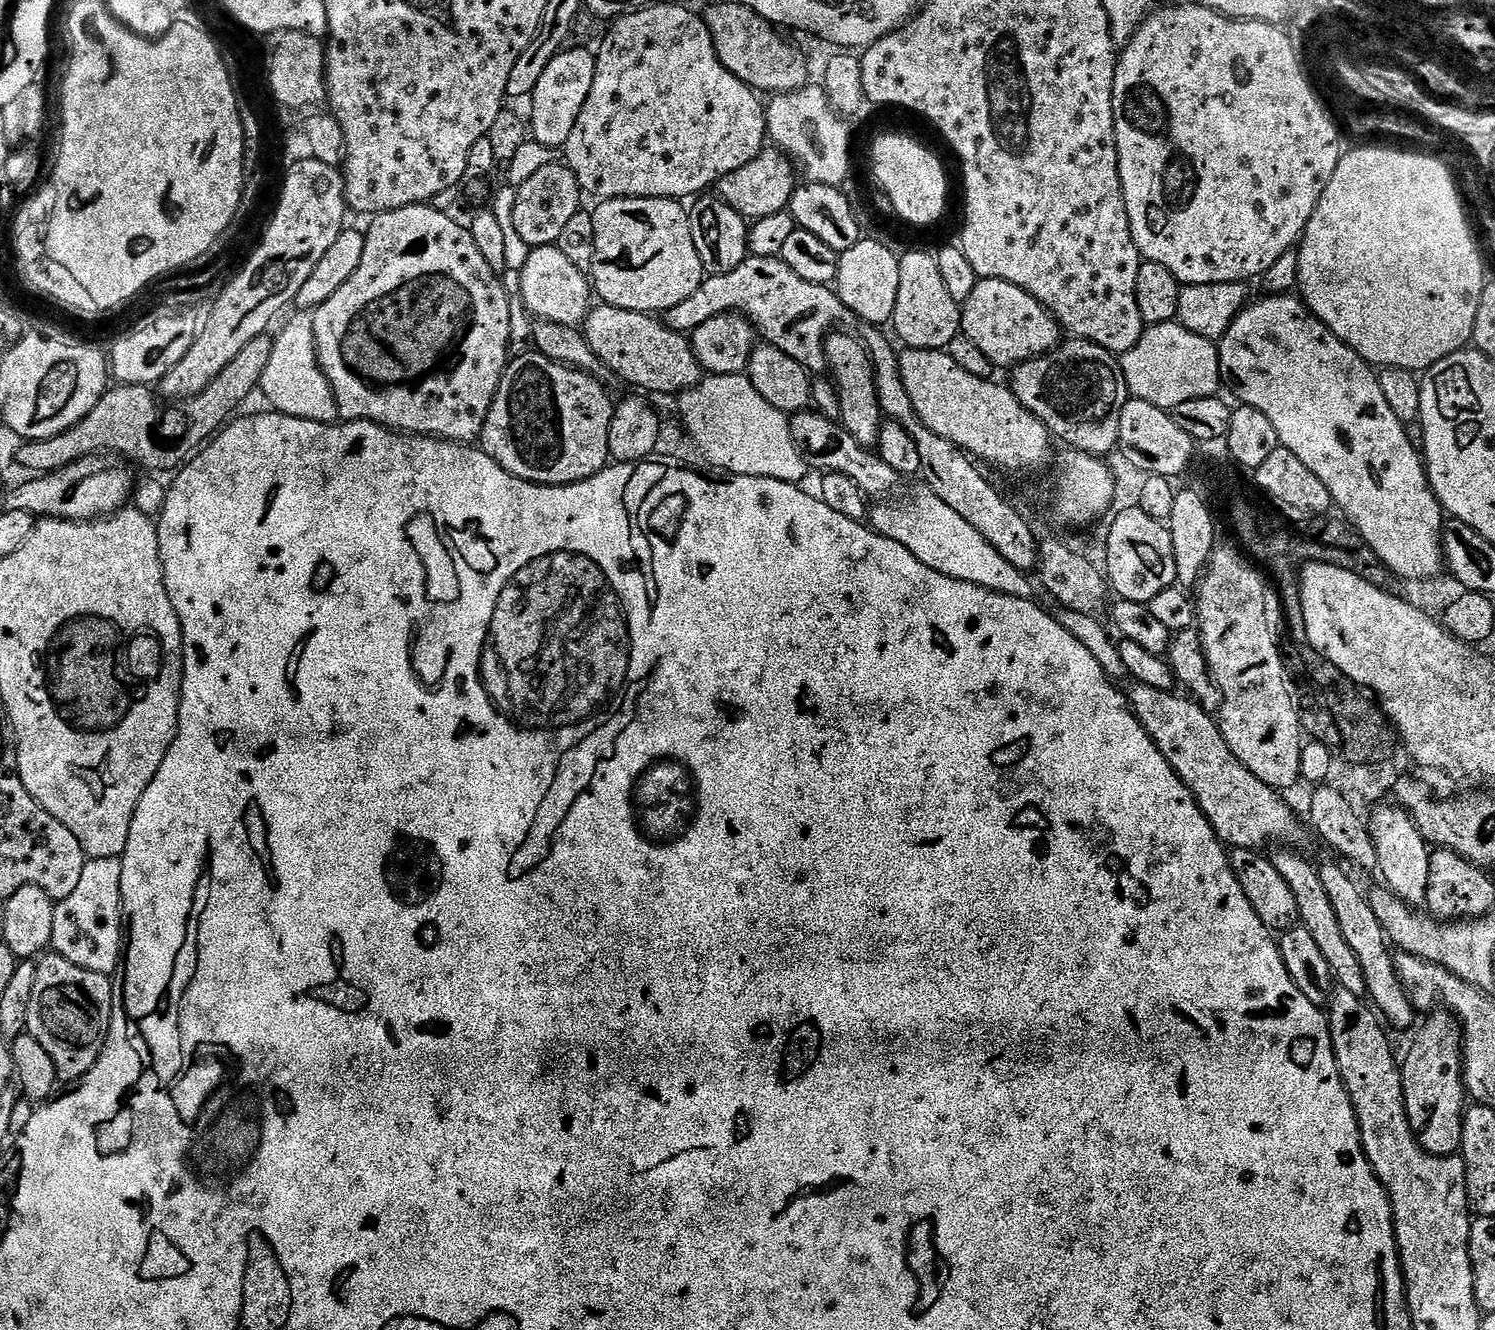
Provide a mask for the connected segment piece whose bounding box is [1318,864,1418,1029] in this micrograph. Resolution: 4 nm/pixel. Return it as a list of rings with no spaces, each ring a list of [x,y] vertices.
[[[1320,864],[1318,869],[1323,889],[1326,890],[1327,897],[1330,898],[1330,903],[1334,908],[1334,915],[1338,918],[1342,937],[1349,943],[1350,948],[1357,955],[1358,962],[1361,963],[1364,976],[1362,984],[1368,987],[1369,997],[1367,996],[1367,999],[1389,1025],[1392,1023],[1396,1028],[1410,1027],[1411,1029],[1417,1023],[1418,1012],[1413,1008],[1406,990],[1400,985],[1400,979],[1392,961],[1394,952],[1390,947],[1390,941],[1384,935],[1384,928],[1378,922],[1378,914],[1374,914],[1371,899],[1366,892],[1364,896],[1363,890],[1352,881],[1351,874],[1347,872],[1349,869],[1344,868],[1339,868],[1336,864]]]

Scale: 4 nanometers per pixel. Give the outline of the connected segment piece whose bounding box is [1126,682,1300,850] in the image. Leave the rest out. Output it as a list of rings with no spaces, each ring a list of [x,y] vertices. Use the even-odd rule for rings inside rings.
[[[1133,683],[1132,689],[1127,689],[1128,703],[1140,724],[1150,734],[1150,738],[1158,746],[1158,750],[1170,762],[1170,766],[1180,775],[1180,780],[1194,794],[1198,806],[1204,811],[1204,816],[1215,830],[1216,837],[1232,848],[1263,849],[1263,844],[1272,844],[1275,840],[1284,846],[1296,846],[1300,840],[1300,824],[1292,813],[1292,808],[1283,800],[1281,793],[1275,788],[1266,786],[1242,762],[1238,762],[1235,754],[1228,749],[1226,738],[1220,732],[1219,723],[1209,713],[1205,712],[1195,700],[1183,695],[1175,696],[1172,692],[1163,692],[1155,688],[1155,683]]]

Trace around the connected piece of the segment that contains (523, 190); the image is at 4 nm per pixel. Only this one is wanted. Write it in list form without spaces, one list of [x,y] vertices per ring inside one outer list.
[[[553,162],[550,166],[542,166],[542,170],[537,170],[516,188],[514,226],[518,234],[532,249],[555,245],[562,238],[562,230],[569,224],[570,218],[582,211],[580,196],[580,183],[567,163]]]

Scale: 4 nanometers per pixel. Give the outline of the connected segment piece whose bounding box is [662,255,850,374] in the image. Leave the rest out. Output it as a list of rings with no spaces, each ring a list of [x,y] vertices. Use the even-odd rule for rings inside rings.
[[[749,255],[742,266],[734,266],[734,270],[726,274],[705,275],[698,290],[694,290],[686,302],[670,306],[670,310],[663,313],[662,319],[670,330],[691,334],[698,330],[698,326],[702,326],[702,322],[710,322],[710,318],[718,318],[718,314],[727,312],[748,317],[753,329],[767,343],[782,350],[782,354],[790,354],[794,362],[812,374],[825,371],[824,340],[829,332],[843,325],[840,323],[850,316],[848,308],[829,285],[798,278],[798,274],[794,274],[794,270],[790,270],[790,266],[786,266],[786,262],[782,262],[779,256],[762,258]]]

